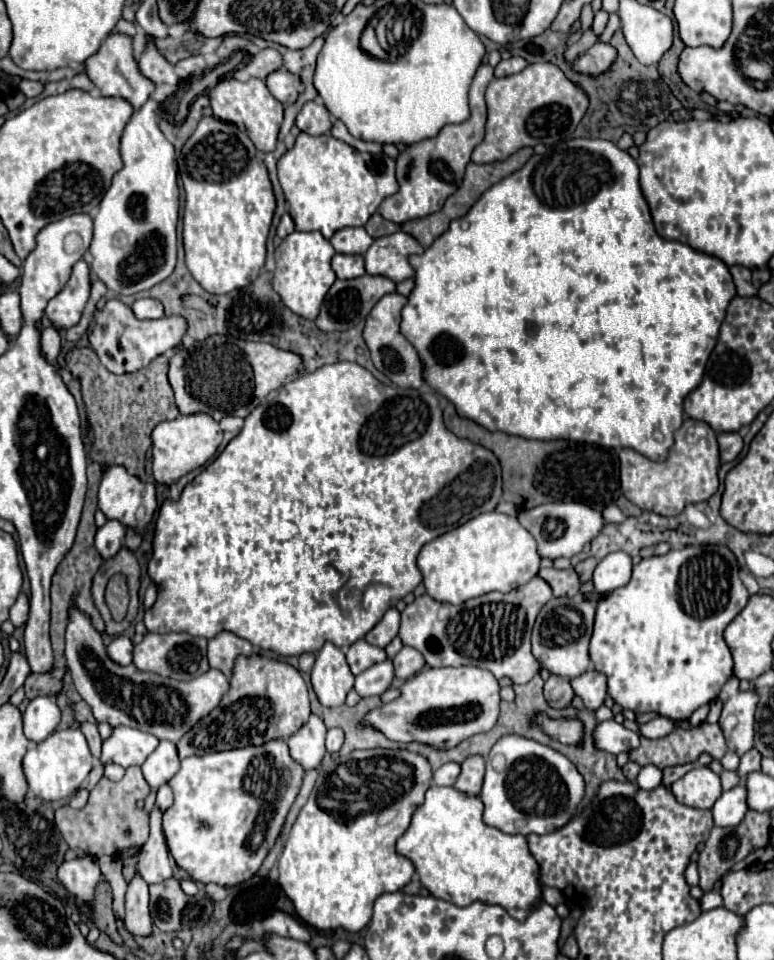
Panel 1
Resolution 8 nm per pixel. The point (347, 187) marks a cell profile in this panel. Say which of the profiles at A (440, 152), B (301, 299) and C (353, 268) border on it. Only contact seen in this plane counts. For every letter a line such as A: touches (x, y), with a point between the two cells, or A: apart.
A: touches (396, 181)
B: touches (313, 231)
C: apart

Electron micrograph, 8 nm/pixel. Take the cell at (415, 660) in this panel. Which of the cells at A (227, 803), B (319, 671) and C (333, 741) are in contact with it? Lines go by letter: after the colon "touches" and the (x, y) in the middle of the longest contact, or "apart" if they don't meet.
A: apart
B: apart
C: apart

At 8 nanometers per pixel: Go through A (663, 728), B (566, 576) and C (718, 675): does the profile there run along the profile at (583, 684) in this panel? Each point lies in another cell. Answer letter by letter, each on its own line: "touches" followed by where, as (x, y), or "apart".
A: apart
B: apart
C: touches (606, 677)

